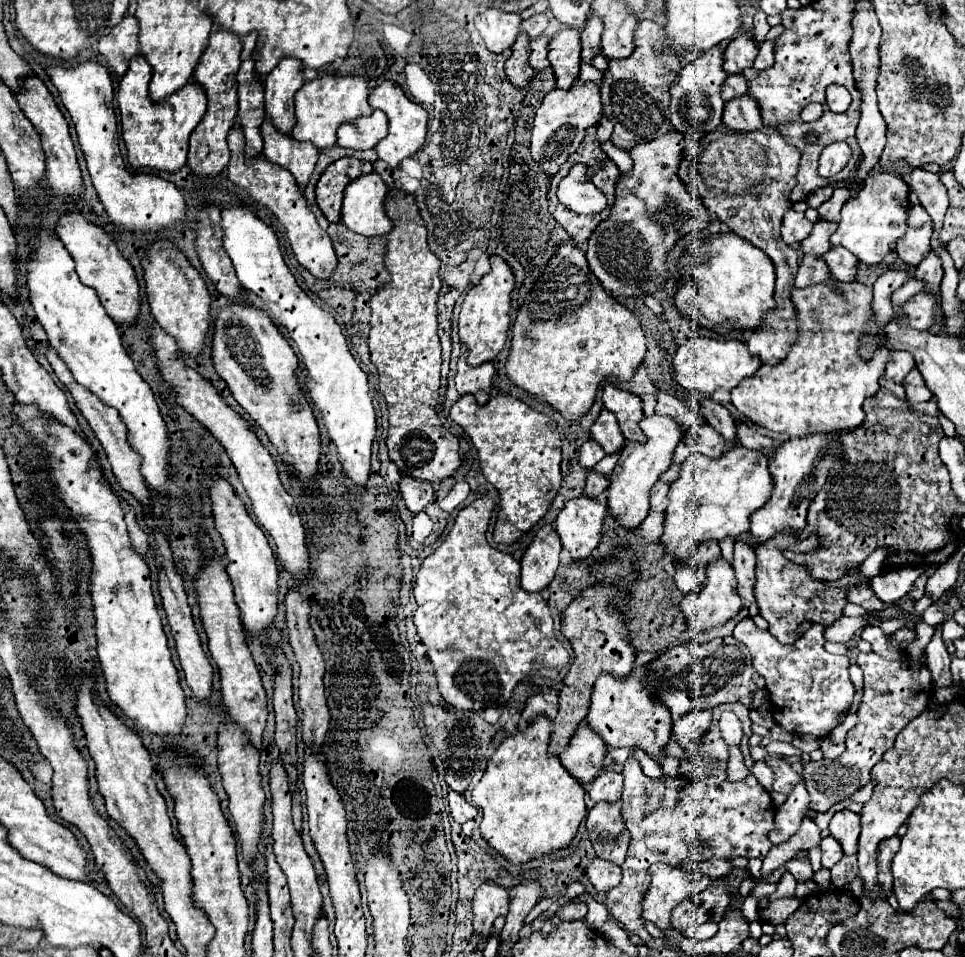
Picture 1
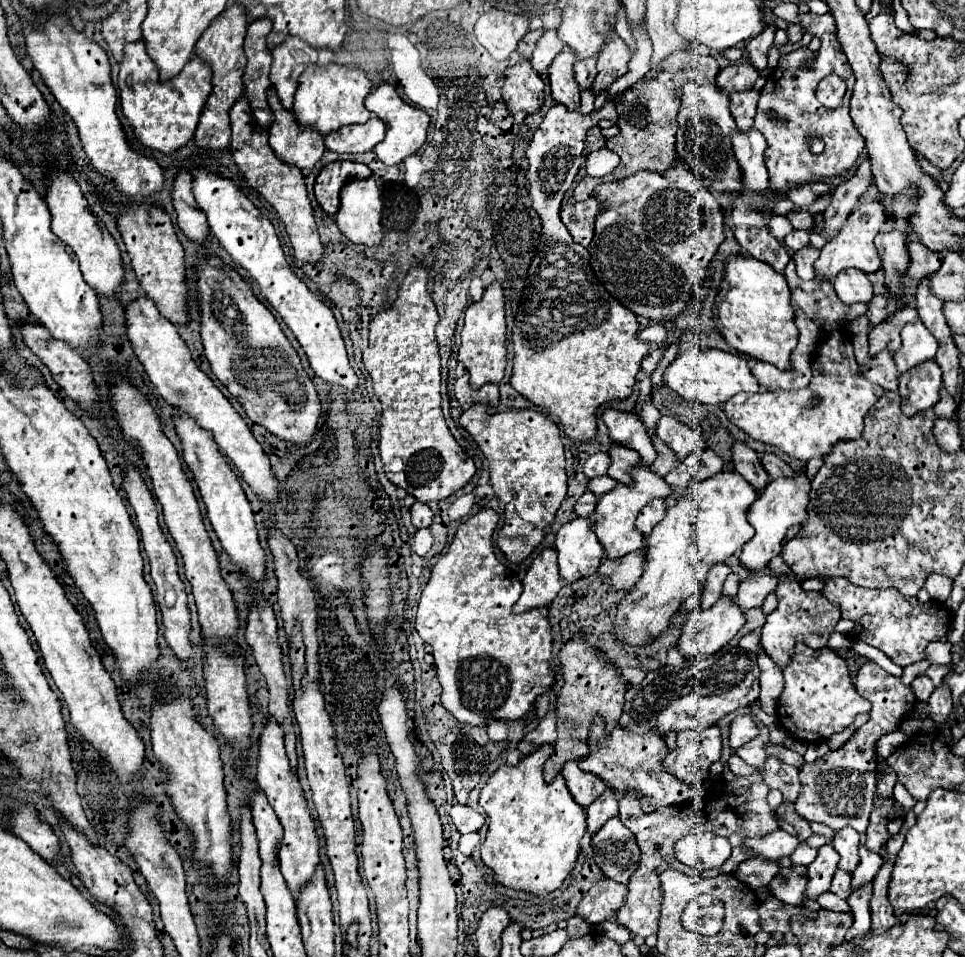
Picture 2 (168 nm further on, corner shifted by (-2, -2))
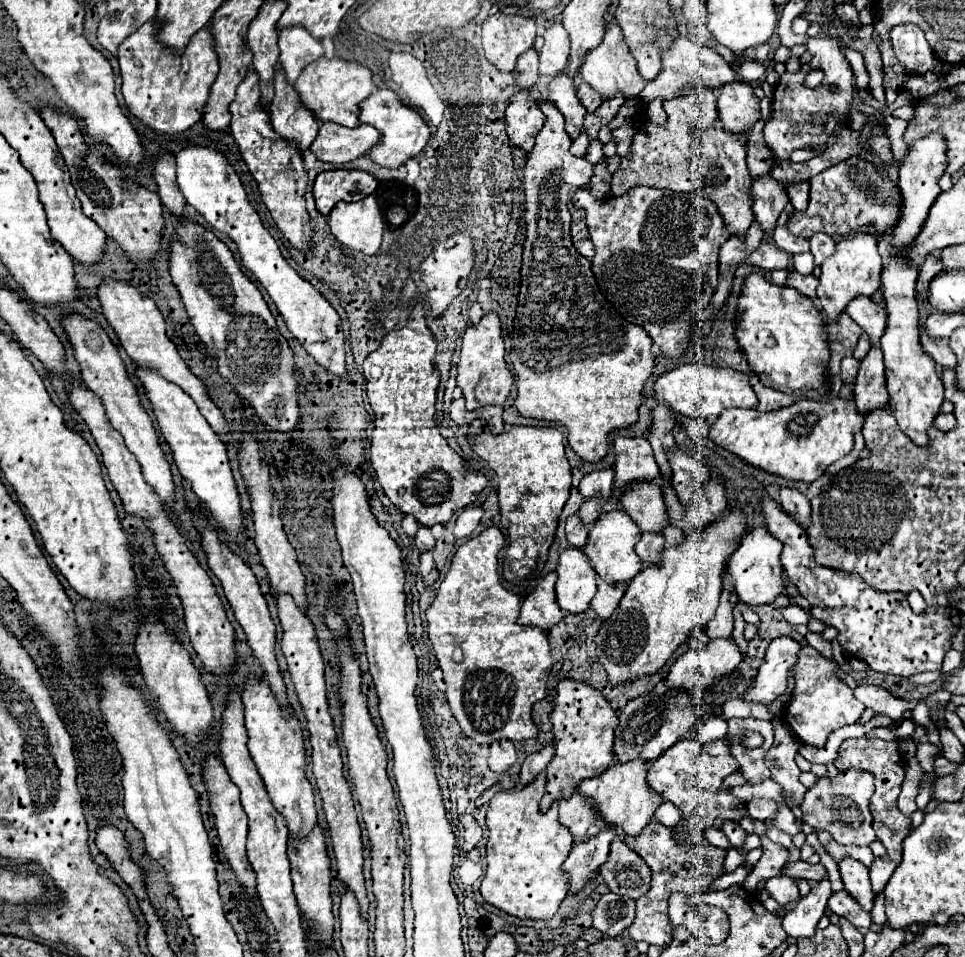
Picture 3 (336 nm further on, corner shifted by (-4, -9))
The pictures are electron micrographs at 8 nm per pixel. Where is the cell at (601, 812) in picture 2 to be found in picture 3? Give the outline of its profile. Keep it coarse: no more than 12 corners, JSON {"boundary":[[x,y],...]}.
{"boundary":[[602,827],[596,837],[576,841],[564,871],[570,893],[608,861],[616,827]]}

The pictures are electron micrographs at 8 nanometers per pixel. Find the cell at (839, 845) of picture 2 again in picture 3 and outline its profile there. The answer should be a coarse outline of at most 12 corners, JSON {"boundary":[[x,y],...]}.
{"boundary":[[852,857],[838,861],[844,889],[866,909],[874,891],[868,869]]}

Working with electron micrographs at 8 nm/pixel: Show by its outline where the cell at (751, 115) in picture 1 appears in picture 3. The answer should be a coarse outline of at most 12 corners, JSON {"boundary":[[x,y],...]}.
{"boundary":[[770,173],[752,179],[752,211],[772,235],[788,203]]}

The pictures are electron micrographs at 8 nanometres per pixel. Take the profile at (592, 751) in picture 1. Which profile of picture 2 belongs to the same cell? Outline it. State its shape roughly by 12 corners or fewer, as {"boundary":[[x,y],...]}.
{"boundary":[[570,760],[562,776],[572,798],[586,810],[606,786]]}

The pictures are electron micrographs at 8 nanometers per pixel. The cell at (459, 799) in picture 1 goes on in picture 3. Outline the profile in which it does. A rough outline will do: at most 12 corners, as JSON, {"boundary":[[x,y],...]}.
{"boundary":[[460,815],[464,851],[480,843],[484,831],[472,815]]}

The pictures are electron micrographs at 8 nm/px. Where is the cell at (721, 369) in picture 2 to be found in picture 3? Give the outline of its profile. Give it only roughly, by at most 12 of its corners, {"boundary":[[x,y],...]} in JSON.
{"boundary":[[702,363],[660,375],[654,391],[676,413],[718,417],[756,407],[748,375]]}

